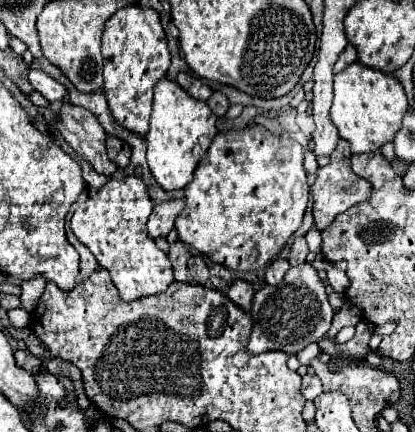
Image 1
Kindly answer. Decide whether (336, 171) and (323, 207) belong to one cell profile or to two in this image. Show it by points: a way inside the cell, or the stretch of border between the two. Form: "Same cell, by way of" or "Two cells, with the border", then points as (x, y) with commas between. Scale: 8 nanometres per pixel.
Same cell, by way of (326, 189)

